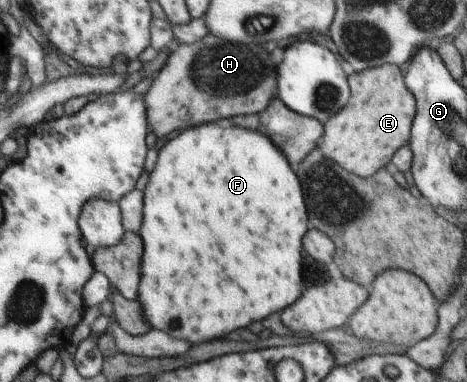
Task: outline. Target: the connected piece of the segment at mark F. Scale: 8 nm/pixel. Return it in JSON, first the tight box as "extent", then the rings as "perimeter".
{"extent":[139,121,307,345],"perimeter":[[[223,121],[223,127],[219,131],[219,125],[201,125],[195,129],[187,129],[179,133],[173,141],[167,143],[167,147],[160,151],[153,169],[146,183],[145,201],[143,201],[143,225],[139,235],[143,237],[143,245],[147,245],[147,253],[143,253],[143,289],[139,289],[139,303],[143,307],[143,319],[155,327],[163,329],[167,335],[175,339],[189,341],[193,345],[221,339],[227,333],[235,329],[243,329],[253,321],[261,321],[269,317],[271,313],[277,313],[285,309],[287,305],[295,303],[301,297],[301,257],[303,251],[303,235],[307,233],[307,209],[301,193],[301,185],[293,169],[289,167],[287,159],[279,149],[275,149],[265,137],[241,131],[233,127],[229,121]]]}

